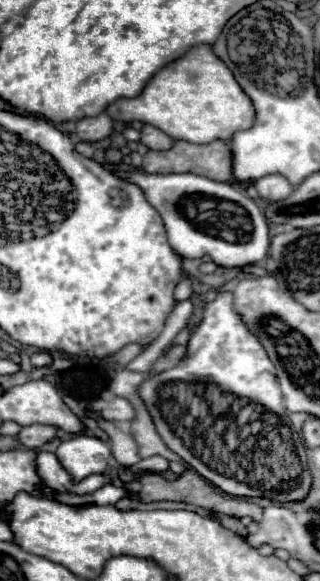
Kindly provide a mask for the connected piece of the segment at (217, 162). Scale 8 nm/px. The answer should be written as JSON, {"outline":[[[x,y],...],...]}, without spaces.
{"outline":[[[176,140],[170,150],[148,150],[142,162],[142,170],[150,174],[172,174],[172,172],[192,172],[210,180],[230,182],[232,180],[232,152],[228,142],[214,140],[210,144],[192,144]]]}

